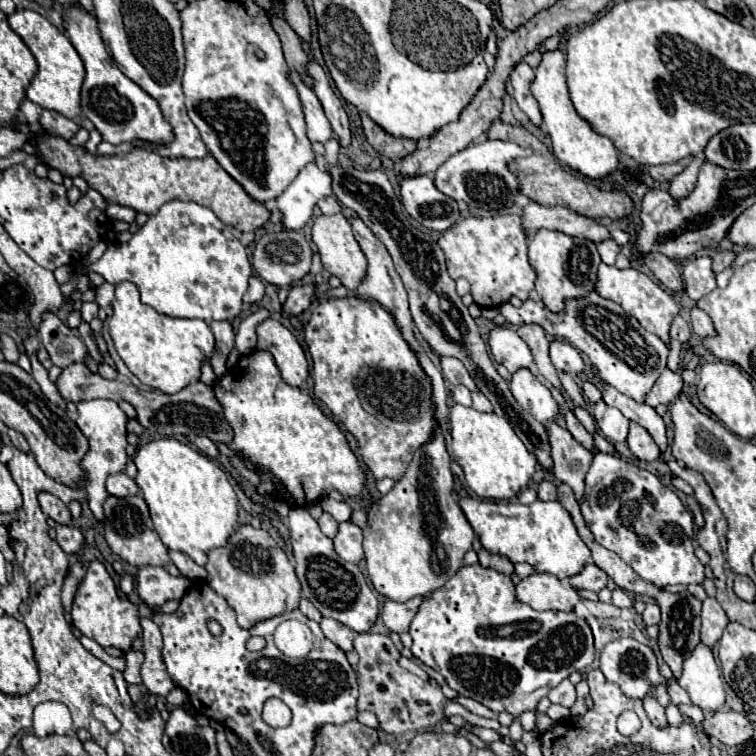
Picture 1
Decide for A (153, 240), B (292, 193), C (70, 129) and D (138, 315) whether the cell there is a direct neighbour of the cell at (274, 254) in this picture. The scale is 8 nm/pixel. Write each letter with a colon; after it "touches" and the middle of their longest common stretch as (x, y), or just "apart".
A: touches (251, 263)
B: touches (289, 229)
C: apart
D: apart

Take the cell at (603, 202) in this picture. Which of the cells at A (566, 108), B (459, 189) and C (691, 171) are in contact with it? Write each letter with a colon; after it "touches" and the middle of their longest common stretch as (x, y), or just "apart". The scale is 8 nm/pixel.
A: touches (570, 169)
B: touches (515, 158)
C: apart

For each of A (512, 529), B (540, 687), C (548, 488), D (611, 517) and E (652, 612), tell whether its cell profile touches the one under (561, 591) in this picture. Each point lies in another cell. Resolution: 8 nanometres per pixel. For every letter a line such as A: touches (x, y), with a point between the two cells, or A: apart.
A: touches (552, 574)
B: touches (536, 609)
C: apart
D: apart
E: apart

